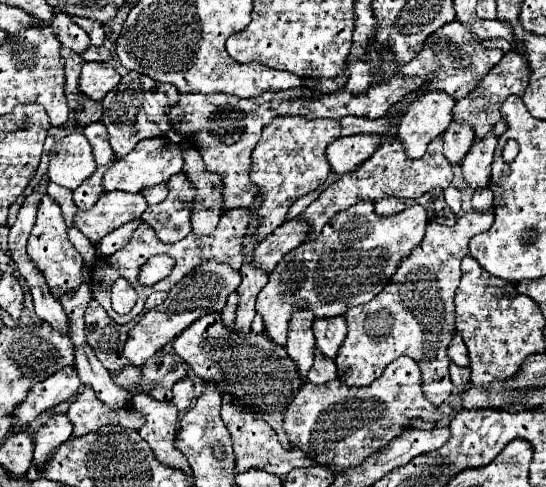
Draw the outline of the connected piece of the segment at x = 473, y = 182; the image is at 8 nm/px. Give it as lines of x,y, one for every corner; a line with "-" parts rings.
491,135
483,139
483,143
473,143
473,147
469,149
469,153
461,163
461,173
467,187
471,189
487,187
491,177
491,161
495,147
497,147
497,137

